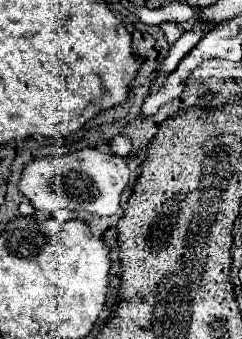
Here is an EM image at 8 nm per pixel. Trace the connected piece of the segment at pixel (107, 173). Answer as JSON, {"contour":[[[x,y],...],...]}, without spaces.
{"contour":[[[84,148],[72,154],[58,156],[54,160],[32,160],[22,170],[18,190],[40,212],[56,212],[60,208],[68,208],[72,212],[86,210],[90,214],[110,216],[118,212],[120,194],[128,184],[128,174],[128,158],[110,152],[98,152],[94,148]]]}

